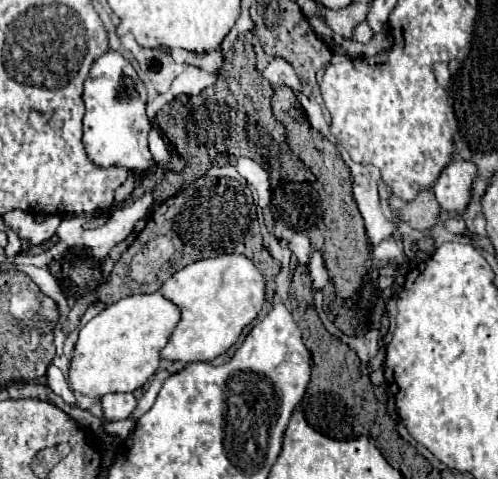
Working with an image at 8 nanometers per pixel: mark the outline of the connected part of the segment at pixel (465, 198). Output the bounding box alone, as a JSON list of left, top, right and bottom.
[433,153,477,211]

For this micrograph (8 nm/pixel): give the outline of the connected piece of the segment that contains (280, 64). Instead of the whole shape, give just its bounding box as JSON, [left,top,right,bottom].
[263,57,301,93]

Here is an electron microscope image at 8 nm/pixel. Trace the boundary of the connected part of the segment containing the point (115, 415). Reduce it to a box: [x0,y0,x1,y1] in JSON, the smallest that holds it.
[101,393,137,421]

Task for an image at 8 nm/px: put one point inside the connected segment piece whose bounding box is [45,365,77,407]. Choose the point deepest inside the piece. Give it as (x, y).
(55, 380)

